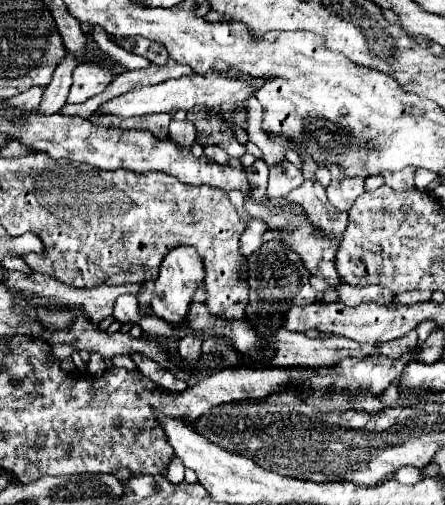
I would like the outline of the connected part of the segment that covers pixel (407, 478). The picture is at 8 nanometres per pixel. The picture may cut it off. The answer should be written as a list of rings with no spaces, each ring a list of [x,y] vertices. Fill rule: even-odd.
[[[401,467],[399,471],[393,473],[393,479],[397,479],[397,481],[403,483],[403,485],[415,485],[417,481],[423,479],[421,473],[423,473],[423,471],[417,469],[417,467]]]

